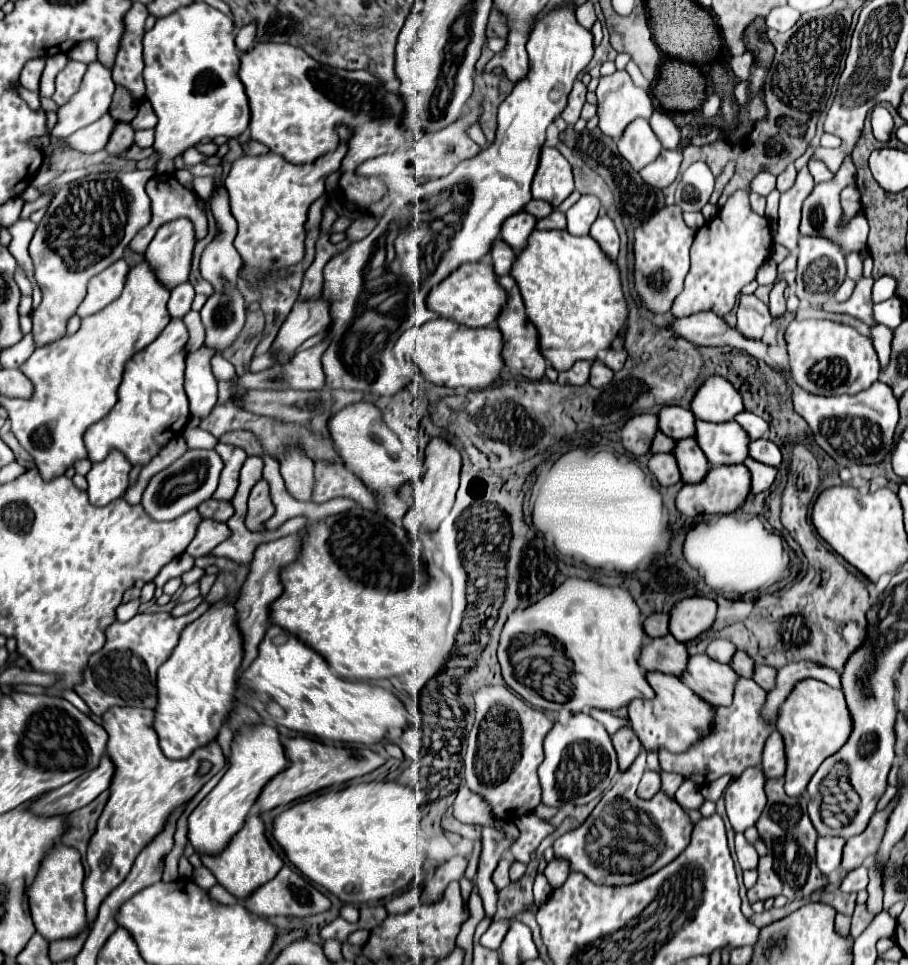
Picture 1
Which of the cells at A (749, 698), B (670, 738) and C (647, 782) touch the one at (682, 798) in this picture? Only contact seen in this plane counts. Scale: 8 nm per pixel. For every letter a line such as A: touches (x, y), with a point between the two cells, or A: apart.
A: touches (693, 782)
B: apart
C: apart

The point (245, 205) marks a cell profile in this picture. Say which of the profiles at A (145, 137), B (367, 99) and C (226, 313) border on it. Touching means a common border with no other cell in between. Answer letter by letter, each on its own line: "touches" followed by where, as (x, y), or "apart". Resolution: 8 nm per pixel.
A: apart
B: touches (324, 153)
C: touches (236, 224)

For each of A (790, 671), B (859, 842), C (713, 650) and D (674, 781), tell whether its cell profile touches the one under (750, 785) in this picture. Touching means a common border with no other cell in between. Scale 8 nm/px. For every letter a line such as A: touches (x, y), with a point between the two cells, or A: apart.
A: apart
B: apart
C: apart
D: apart

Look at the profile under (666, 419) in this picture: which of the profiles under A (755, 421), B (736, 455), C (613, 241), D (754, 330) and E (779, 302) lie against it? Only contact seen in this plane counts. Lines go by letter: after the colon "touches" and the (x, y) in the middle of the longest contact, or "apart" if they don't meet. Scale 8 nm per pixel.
A: apart
B: touches (694, 428)
C: apart
D: apart
E: apart

